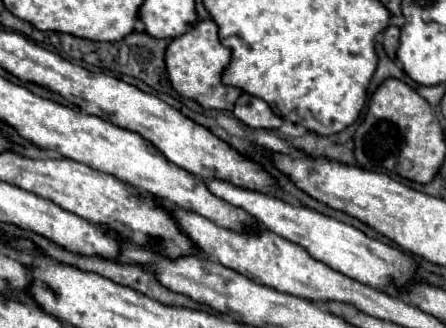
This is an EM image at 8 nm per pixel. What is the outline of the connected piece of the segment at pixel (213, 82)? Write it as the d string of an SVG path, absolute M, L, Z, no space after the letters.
M210 18L196 22L186 34L176 36L168 44L168 52L164 56L170 84L182 98L190 98L206 110L212 108L212 110L224 110L224 112L230 112L234 108L236 98L242 94L240 88L224 86L220 82L220 74L228 64L228 60L230 60L230 50L220 44L218 26Z

